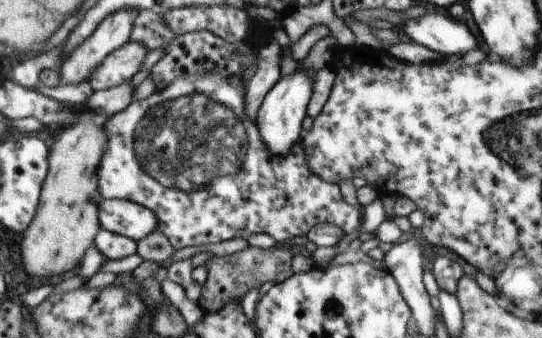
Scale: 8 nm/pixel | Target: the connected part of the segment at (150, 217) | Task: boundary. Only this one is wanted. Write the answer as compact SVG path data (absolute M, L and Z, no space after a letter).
M104 199L99 205L99 224L101 229L105 229L115 234L122 234L123 236L133 239L135 242L144 239L146 235L158 230L157 215L153 211L134 203L130 200L121 199Z

